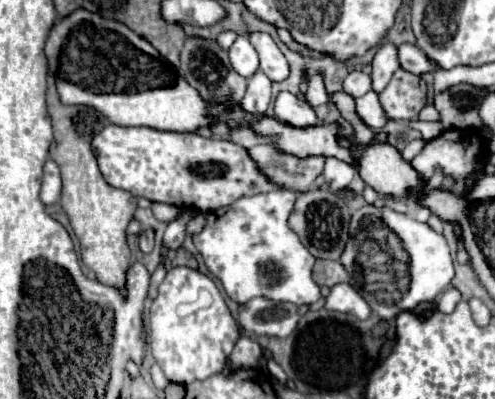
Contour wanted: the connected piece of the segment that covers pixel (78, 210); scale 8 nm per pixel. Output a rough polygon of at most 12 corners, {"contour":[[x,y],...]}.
{"contour":[[65,106],[47,108],[61,206],[83,264],[125,292],[127,224],[137,202],[109,186],[91,140],[109,122]]}

